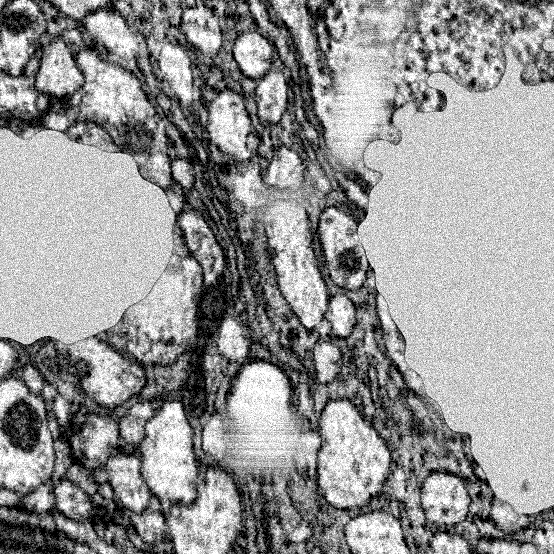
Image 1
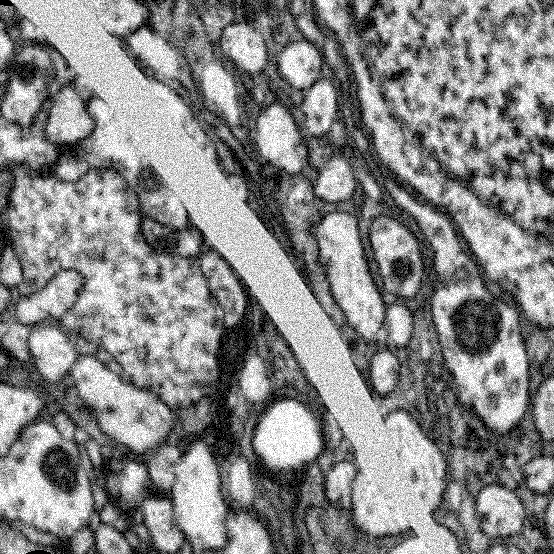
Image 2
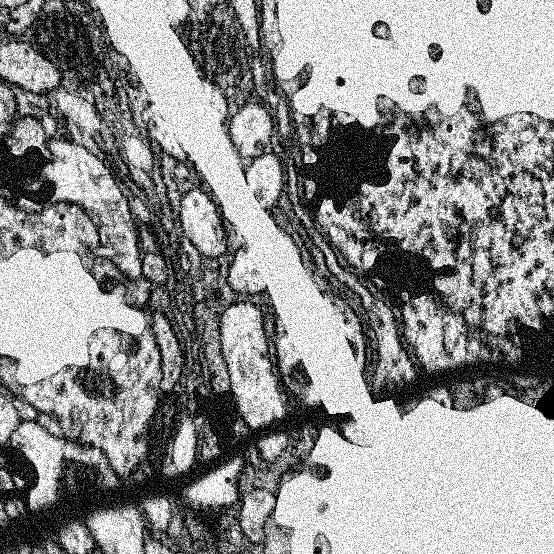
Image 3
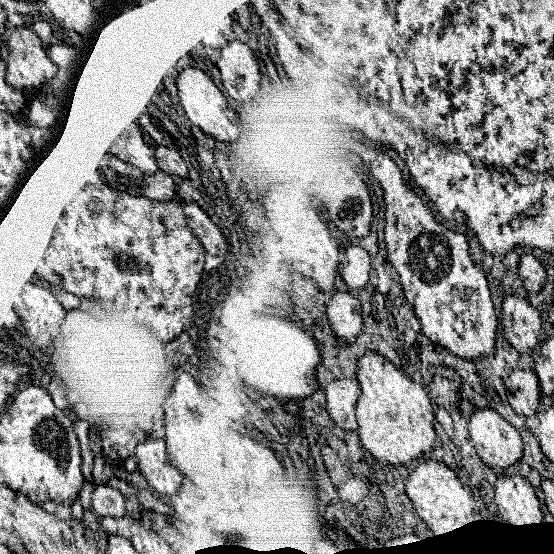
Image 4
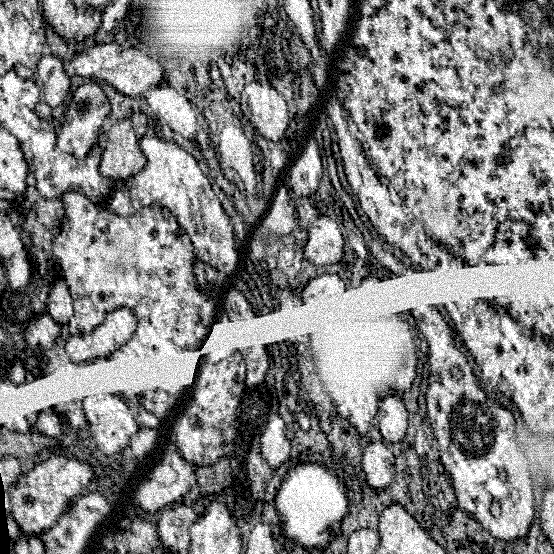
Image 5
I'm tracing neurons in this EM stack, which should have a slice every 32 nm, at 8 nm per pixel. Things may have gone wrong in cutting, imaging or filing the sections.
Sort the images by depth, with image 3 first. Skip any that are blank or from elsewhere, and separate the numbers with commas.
3, 4, 5, 2, 1

